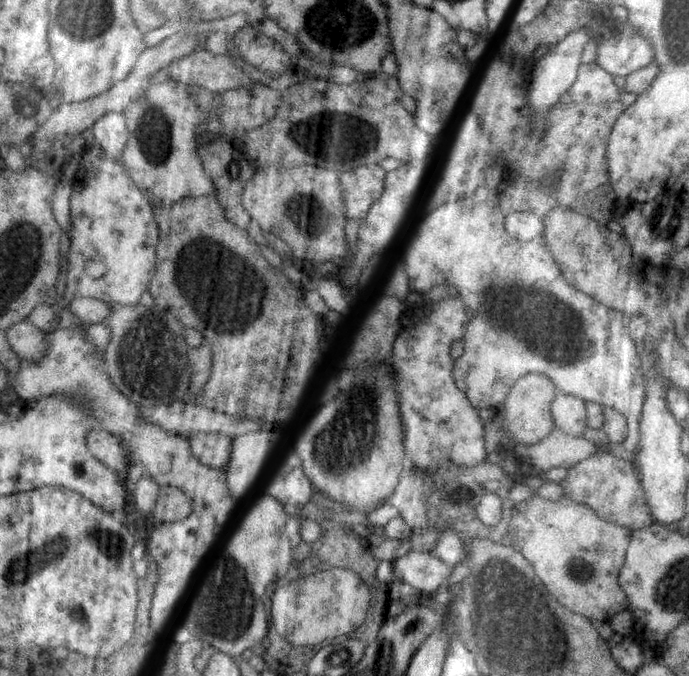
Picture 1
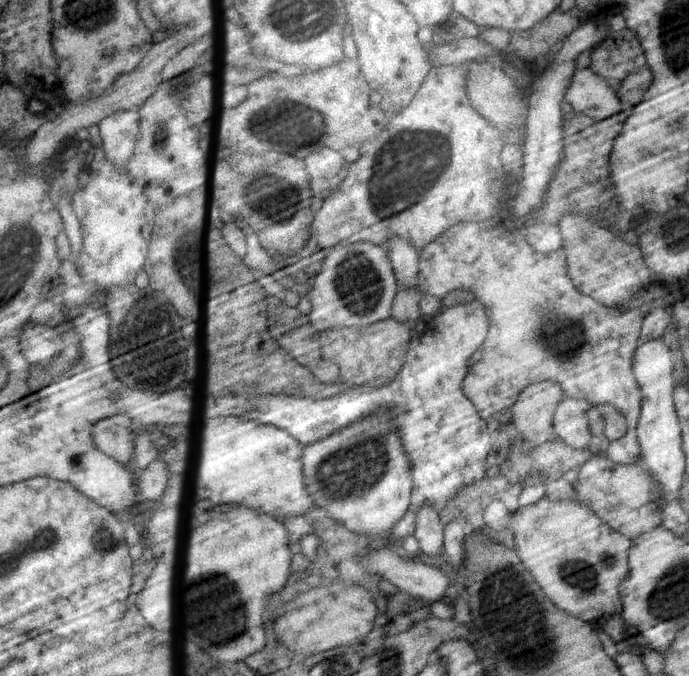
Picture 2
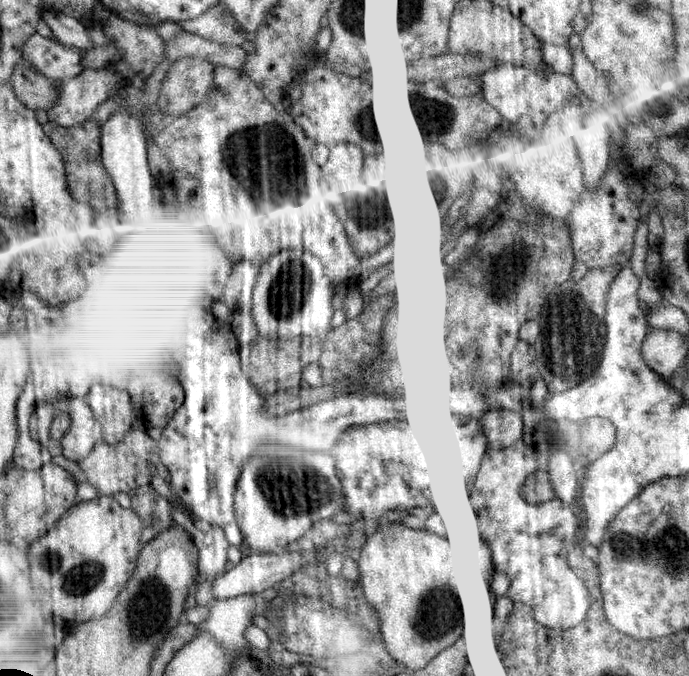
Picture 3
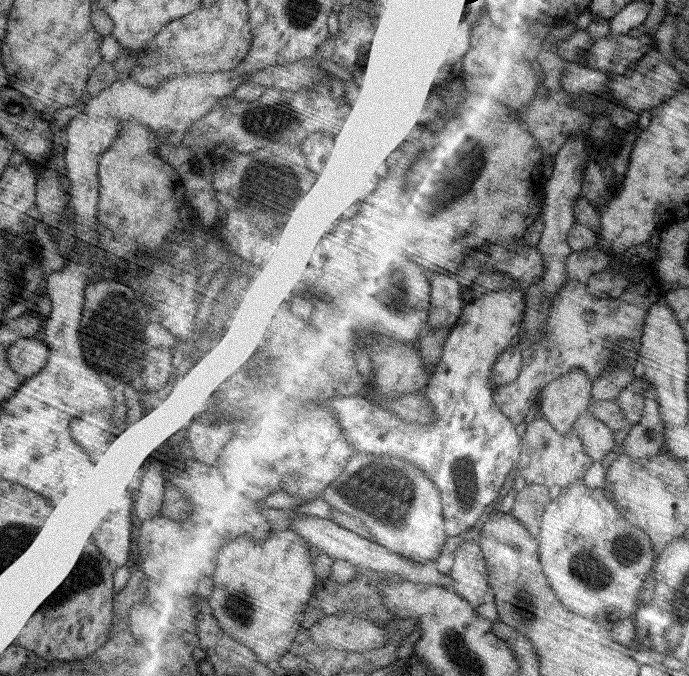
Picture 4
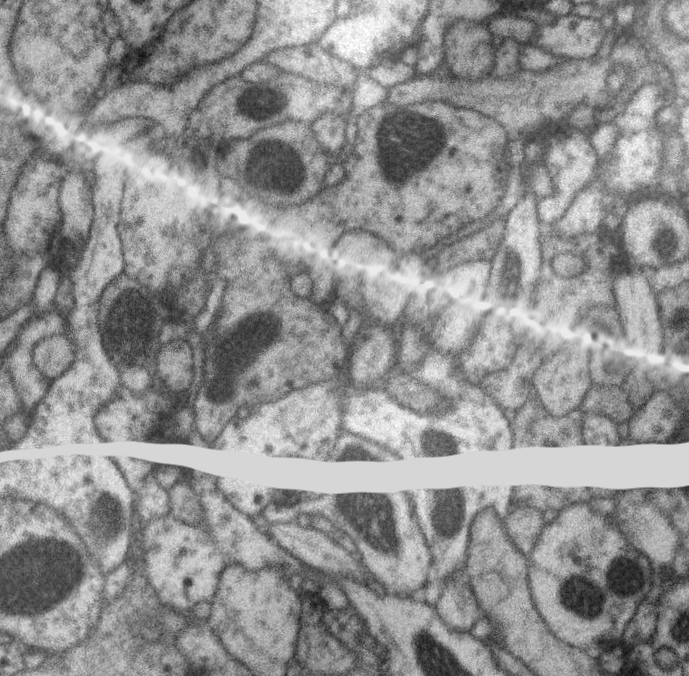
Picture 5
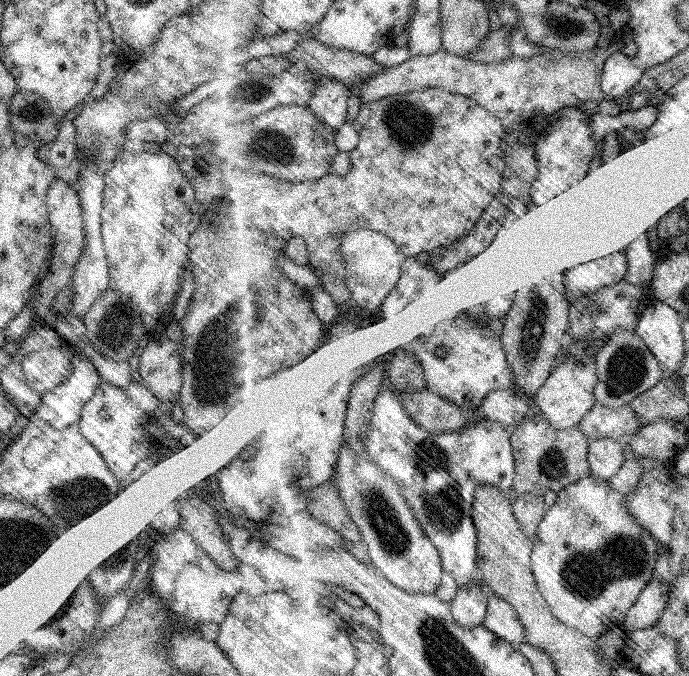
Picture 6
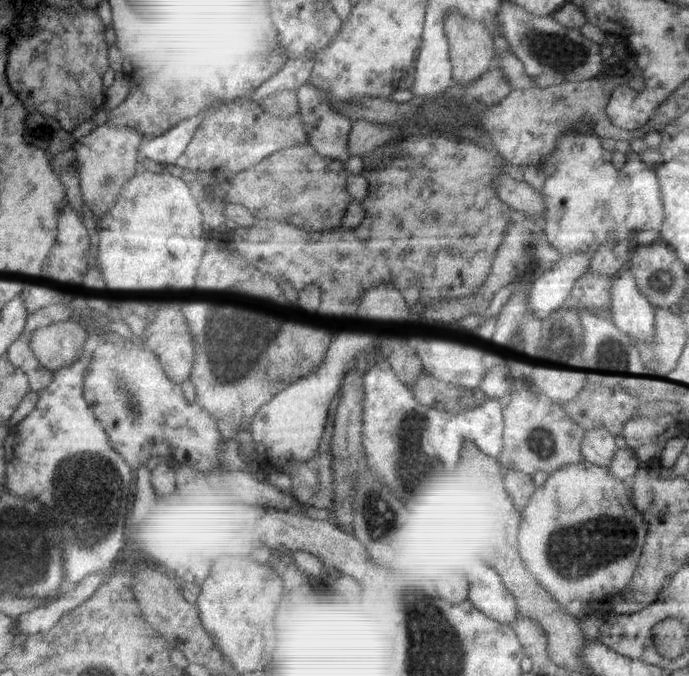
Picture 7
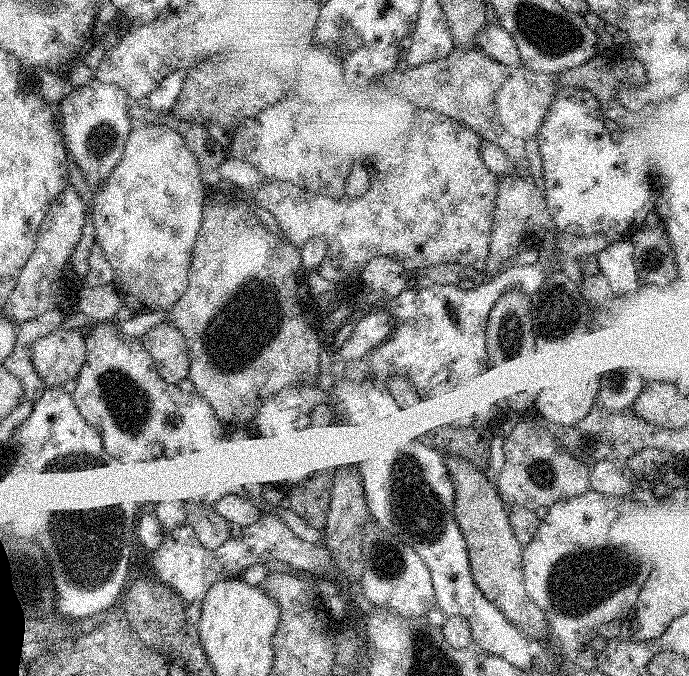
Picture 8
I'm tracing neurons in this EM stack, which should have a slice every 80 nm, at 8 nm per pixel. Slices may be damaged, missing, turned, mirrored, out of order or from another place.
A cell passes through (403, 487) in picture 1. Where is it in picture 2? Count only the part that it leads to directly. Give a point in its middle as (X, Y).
(429, 531)

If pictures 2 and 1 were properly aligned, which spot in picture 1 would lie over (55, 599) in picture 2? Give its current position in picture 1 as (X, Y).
(66, 614)

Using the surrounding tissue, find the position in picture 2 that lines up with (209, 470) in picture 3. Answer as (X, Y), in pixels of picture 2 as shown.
(434, 462)

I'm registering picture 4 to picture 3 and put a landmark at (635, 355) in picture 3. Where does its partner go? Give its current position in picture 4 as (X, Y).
(50, 357)

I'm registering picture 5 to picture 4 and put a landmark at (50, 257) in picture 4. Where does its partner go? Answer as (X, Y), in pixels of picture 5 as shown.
(69, 249)

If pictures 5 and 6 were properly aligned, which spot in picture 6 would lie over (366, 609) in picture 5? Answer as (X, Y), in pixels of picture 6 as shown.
(377, 604)

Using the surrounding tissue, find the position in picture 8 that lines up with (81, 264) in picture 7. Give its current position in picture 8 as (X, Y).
(79, 228)

